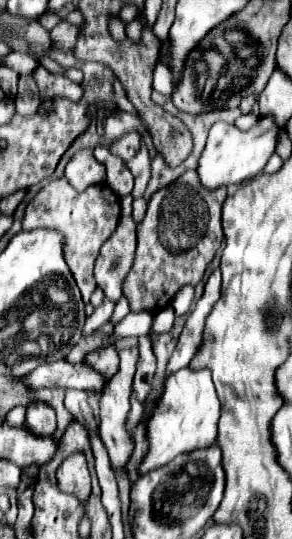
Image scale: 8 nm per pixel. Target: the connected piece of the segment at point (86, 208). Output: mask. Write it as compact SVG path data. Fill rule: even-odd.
M58 178L50 184L46 184L26 206L22 228L56 228L58 232L64 232L66 236L66 260L68 266L76 278L76 284L80 288L82 300L90 302L92 292L96 290L92 268L94 260L100 252L100 246L112 236L116 230L116 224L120 220L120 198L106 186L96 184L90 186L86 192L76 192L66 178Z

